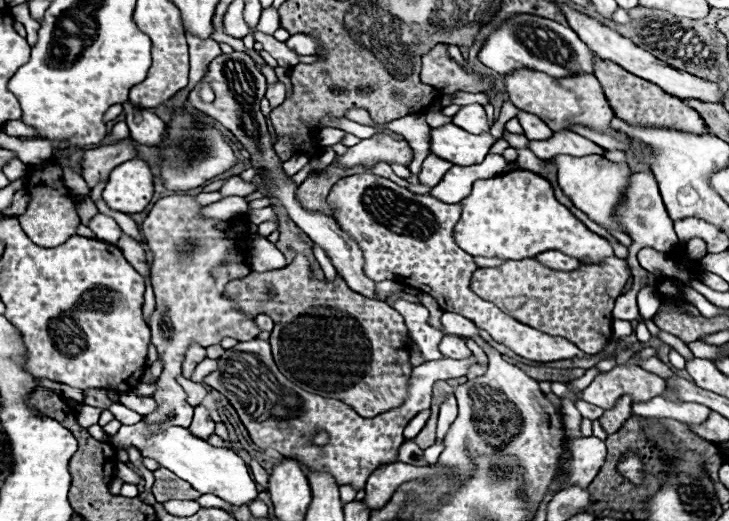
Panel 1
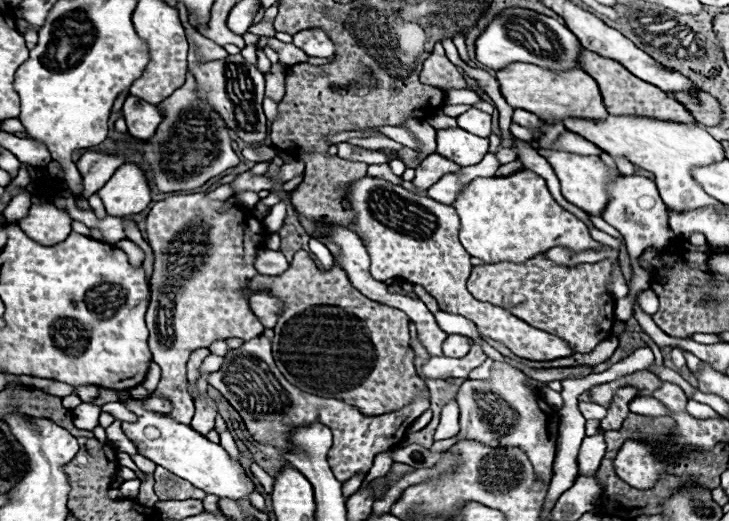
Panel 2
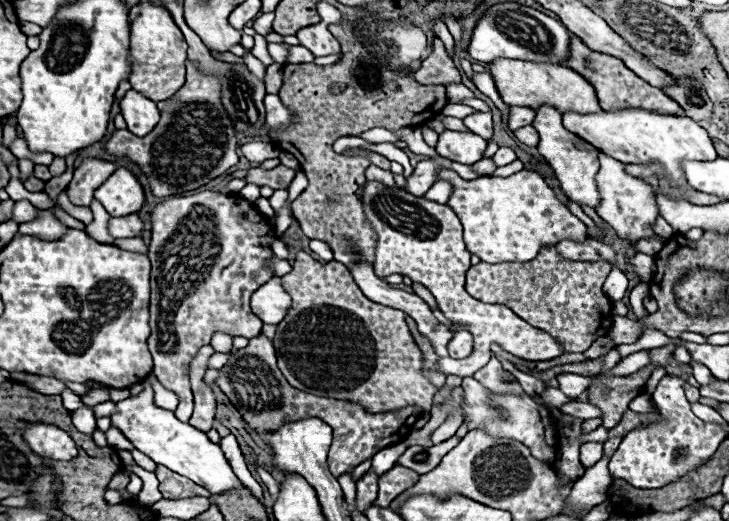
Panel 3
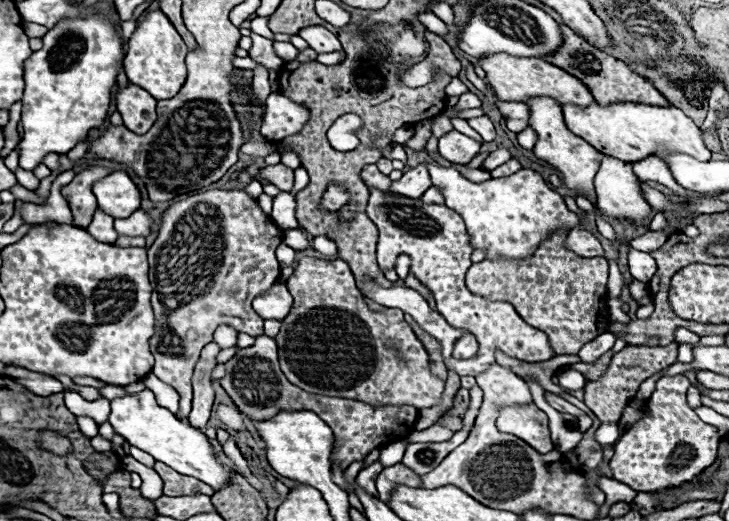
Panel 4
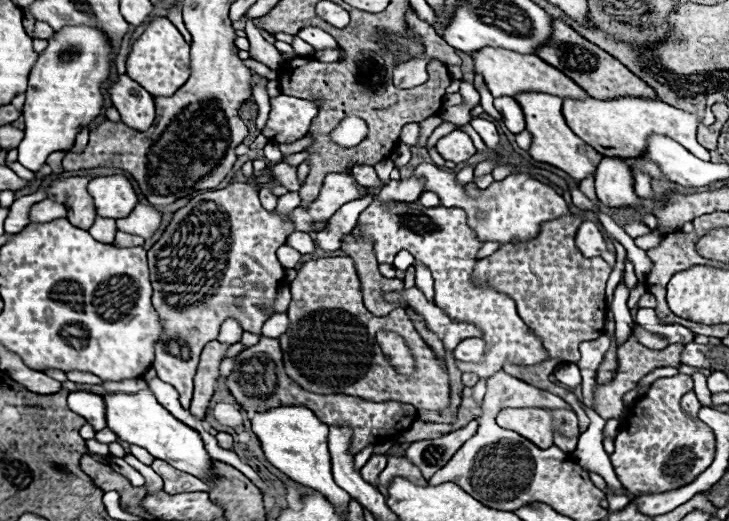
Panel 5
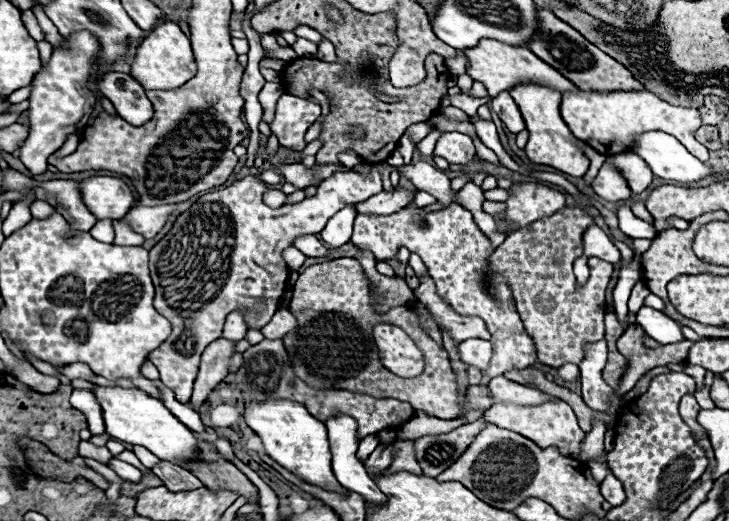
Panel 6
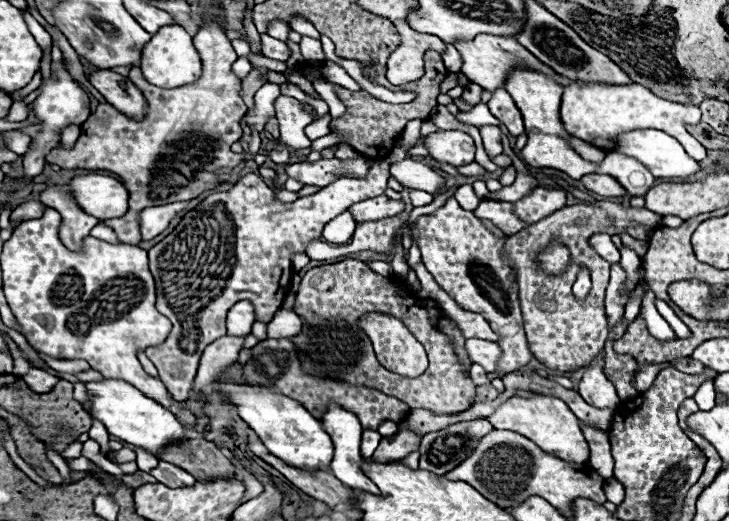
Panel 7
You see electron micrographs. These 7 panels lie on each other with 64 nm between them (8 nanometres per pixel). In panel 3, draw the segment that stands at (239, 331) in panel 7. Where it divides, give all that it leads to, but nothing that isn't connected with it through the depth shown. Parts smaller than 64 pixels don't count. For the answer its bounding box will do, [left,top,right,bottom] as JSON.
[212,332,234,352]

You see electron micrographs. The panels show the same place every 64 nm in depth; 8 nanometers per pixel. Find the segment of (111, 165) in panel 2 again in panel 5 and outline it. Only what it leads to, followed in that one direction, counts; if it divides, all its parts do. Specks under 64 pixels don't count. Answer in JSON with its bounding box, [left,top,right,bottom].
[46,176,96,230]

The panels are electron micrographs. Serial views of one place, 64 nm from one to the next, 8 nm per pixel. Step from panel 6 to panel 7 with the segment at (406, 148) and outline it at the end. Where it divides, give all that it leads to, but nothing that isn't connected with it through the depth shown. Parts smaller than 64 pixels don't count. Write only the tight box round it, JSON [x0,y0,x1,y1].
[402,118,428,148]

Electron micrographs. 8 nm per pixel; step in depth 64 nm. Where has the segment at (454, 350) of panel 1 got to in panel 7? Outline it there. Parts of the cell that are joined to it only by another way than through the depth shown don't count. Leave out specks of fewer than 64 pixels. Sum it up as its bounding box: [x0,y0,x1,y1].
[466,338,502,372]

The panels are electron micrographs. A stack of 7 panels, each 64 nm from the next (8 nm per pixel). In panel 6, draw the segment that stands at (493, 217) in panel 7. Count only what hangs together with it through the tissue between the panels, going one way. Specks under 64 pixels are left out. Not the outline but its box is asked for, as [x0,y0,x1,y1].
[482,202,506,218]

